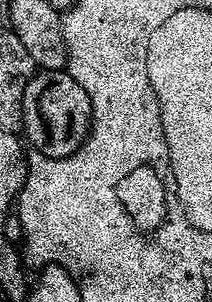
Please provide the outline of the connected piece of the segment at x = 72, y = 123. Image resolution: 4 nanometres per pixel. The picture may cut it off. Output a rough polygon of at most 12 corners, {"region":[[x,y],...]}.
{"region":[[65,70],[24,88],[26,143],[72,156],[91,131],[89,94]]}

